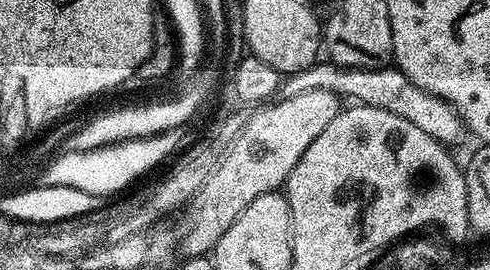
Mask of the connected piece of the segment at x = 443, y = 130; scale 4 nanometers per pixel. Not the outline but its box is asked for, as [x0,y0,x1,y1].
[277,62,463,146]

